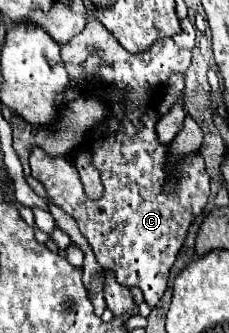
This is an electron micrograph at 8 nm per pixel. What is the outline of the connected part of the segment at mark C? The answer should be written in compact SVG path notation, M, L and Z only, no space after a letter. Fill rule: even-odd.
M91 16L85 30L61 48L61 58L70 78L70 86L65 90L65 104L85 92L107 106L105 120L99 122L87 134L85 142L77 146L77 150L87 150L91 154L91 164L101 174L105 194L101 200L89 200L85 196L73 154L51 156L43 148L33 148L29 156L31 176L45 186L49 200L77 222L81 234L85 234L93 248L97 262L103 268L113 270L117 282L125 288L137 286L149 308L155 308L167 288L169 270L185 242L187 230L203 212L209 198L209 176L199 152L185 156L185 160L177 160L177 168L181 168L181 176L177 176L179 190L171 194L161 192L165 186L169 148L157 138L155 126L159 122L159 112L155 104L150 104L154 92L167 85L173 70L183 72L185 66L189 66L191 50L177 48L173 38L165 38L157 40L157 44L145 52L131 54L121 48L121 44L95 16ZM91 50L99 52L101 66L88 81L81 64L87 60Z

